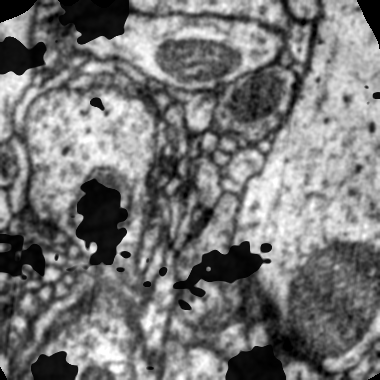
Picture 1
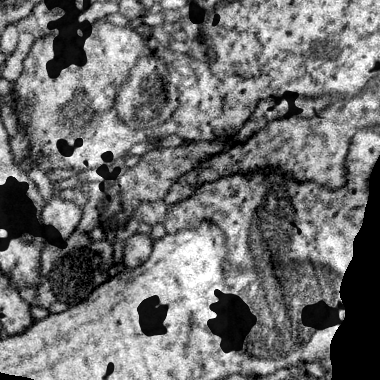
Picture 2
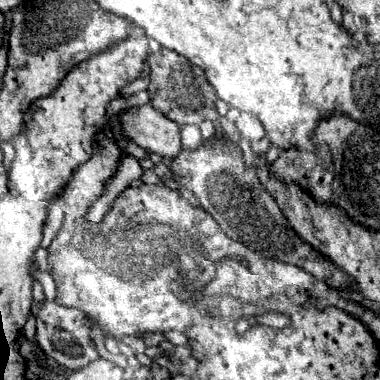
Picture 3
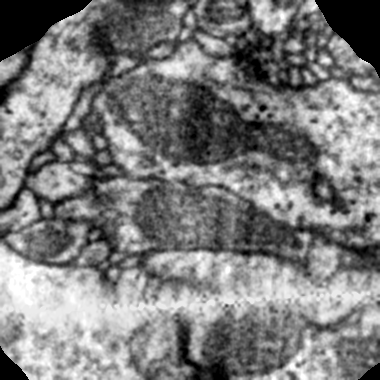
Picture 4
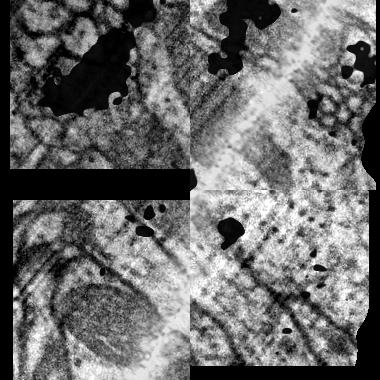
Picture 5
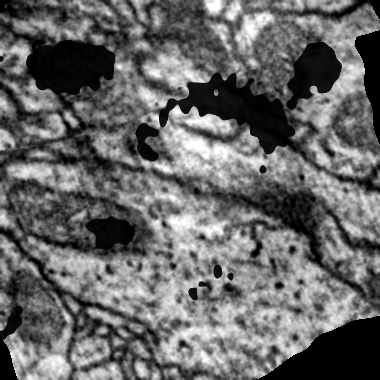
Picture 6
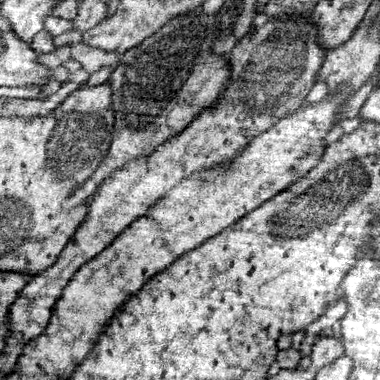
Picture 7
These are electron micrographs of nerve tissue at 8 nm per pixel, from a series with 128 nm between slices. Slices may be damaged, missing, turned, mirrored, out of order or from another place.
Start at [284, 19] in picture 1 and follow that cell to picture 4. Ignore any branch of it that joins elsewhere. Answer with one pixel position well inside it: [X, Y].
[78, 45]

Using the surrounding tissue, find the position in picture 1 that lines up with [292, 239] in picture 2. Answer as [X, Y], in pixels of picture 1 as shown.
[280, 319]

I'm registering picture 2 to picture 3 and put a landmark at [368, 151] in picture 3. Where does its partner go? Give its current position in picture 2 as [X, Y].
[261, 263]

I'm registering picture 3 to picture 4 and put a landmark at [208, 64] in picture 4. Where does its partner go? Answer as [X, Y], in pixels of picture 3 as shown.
[98, 298]

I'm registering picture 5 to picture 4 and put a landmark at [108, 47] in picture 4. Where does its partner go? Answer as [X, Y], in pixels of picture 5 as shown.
[205, 9]

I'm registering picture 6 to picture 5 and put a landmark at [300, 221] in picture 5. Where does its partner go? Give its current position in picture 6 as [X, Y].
[267, 288]

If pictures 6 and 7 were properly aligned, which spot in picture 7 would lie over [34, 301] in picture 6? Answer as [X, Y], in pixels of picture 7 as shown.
[366, 281]

